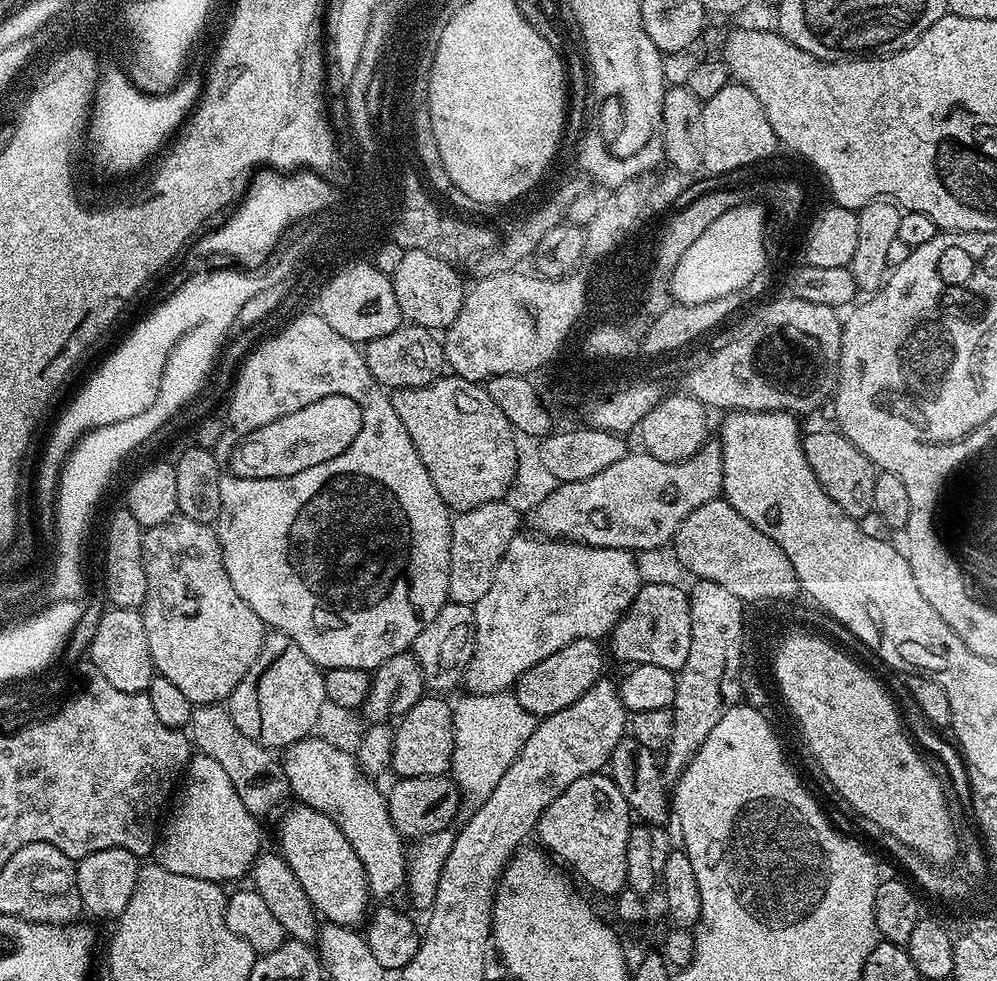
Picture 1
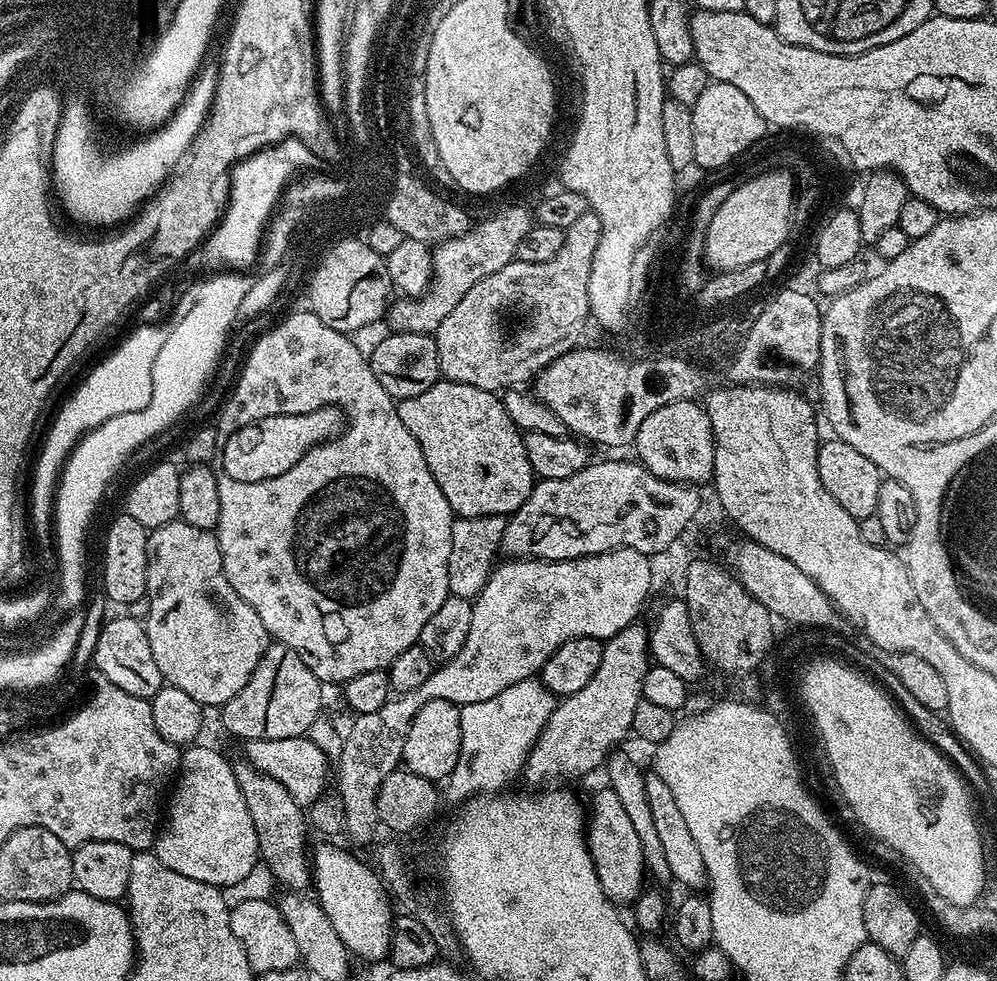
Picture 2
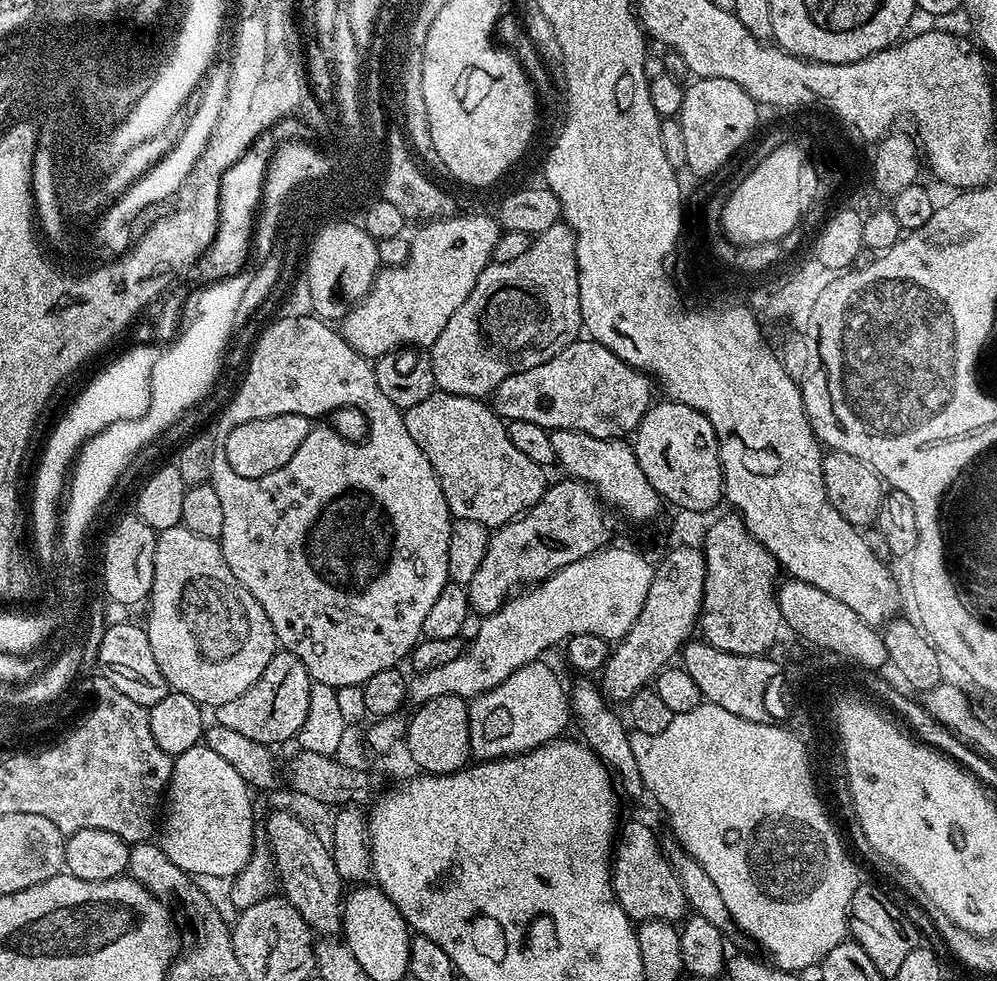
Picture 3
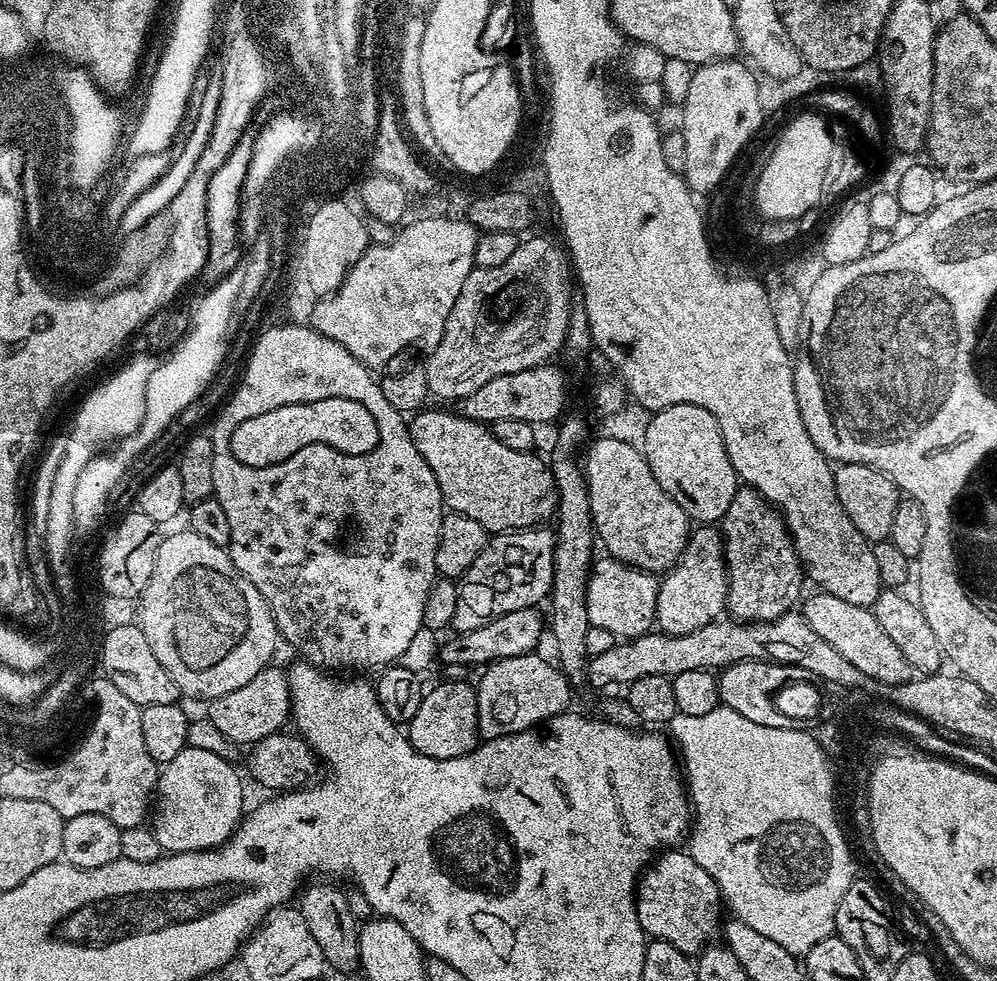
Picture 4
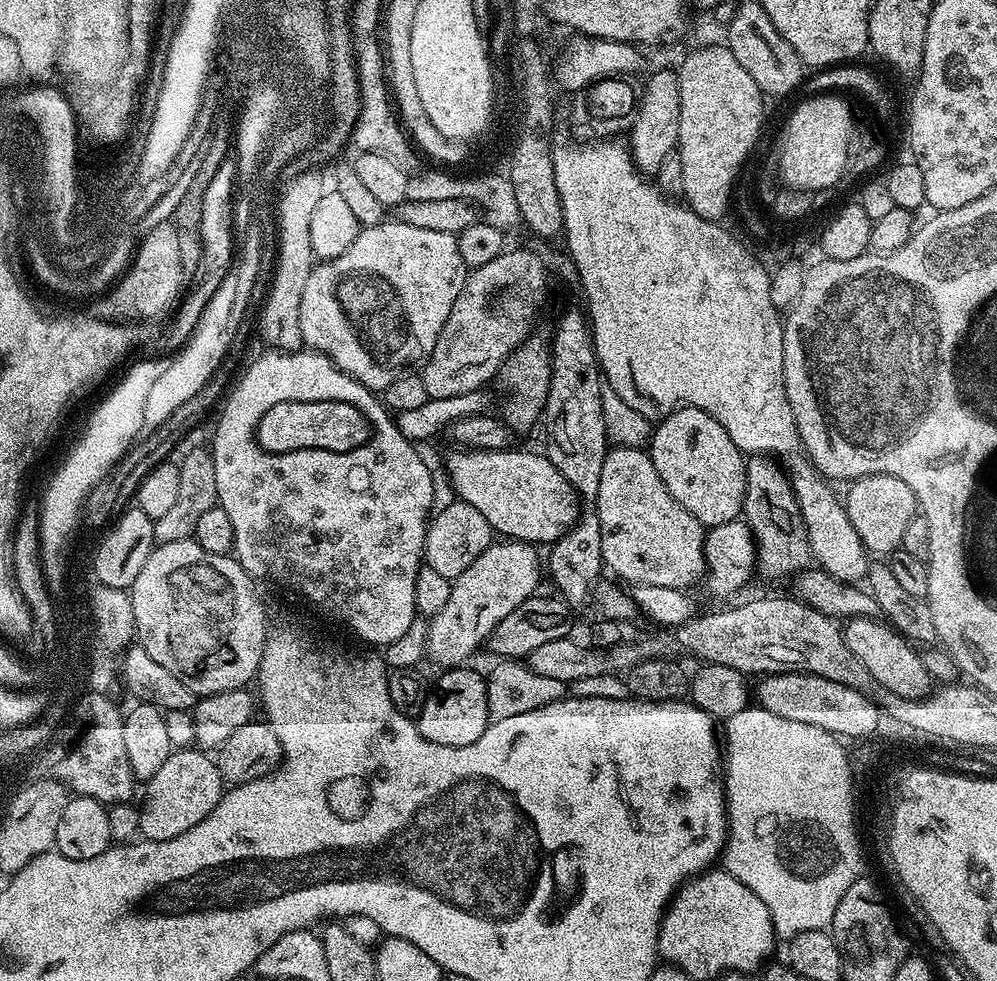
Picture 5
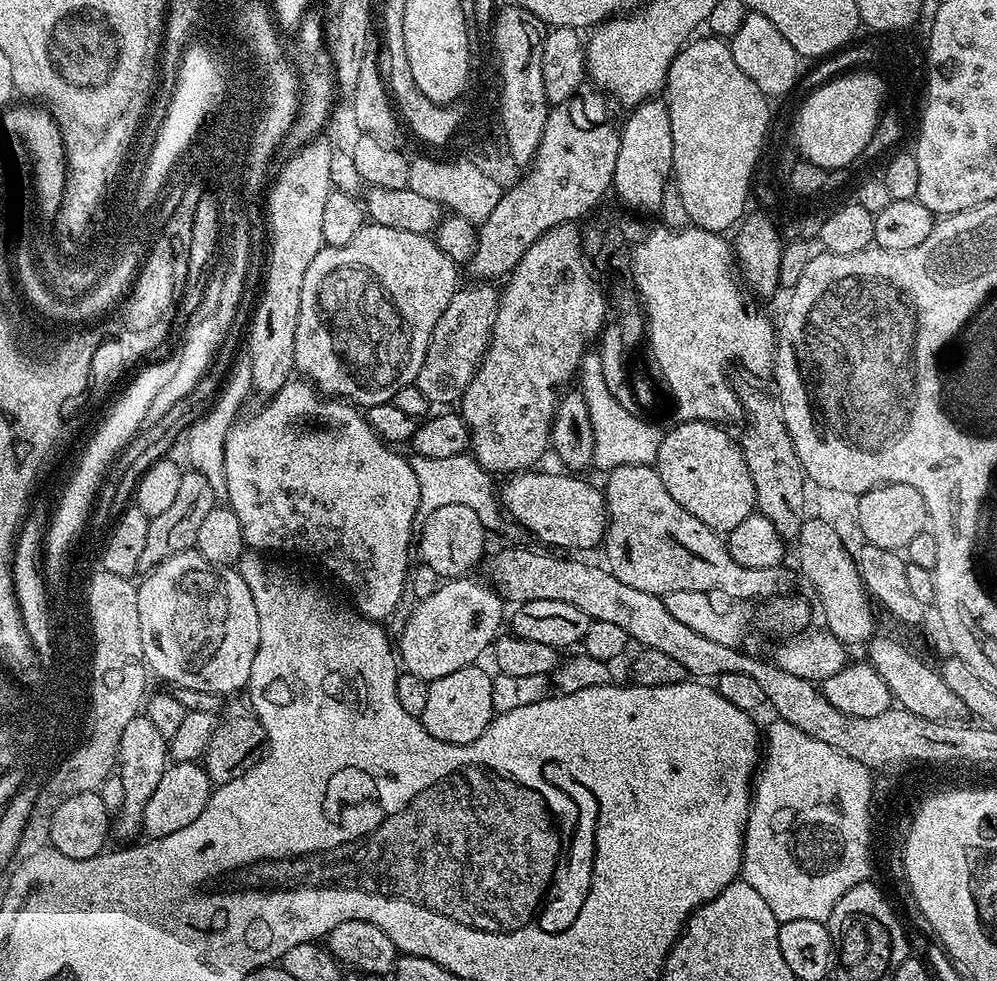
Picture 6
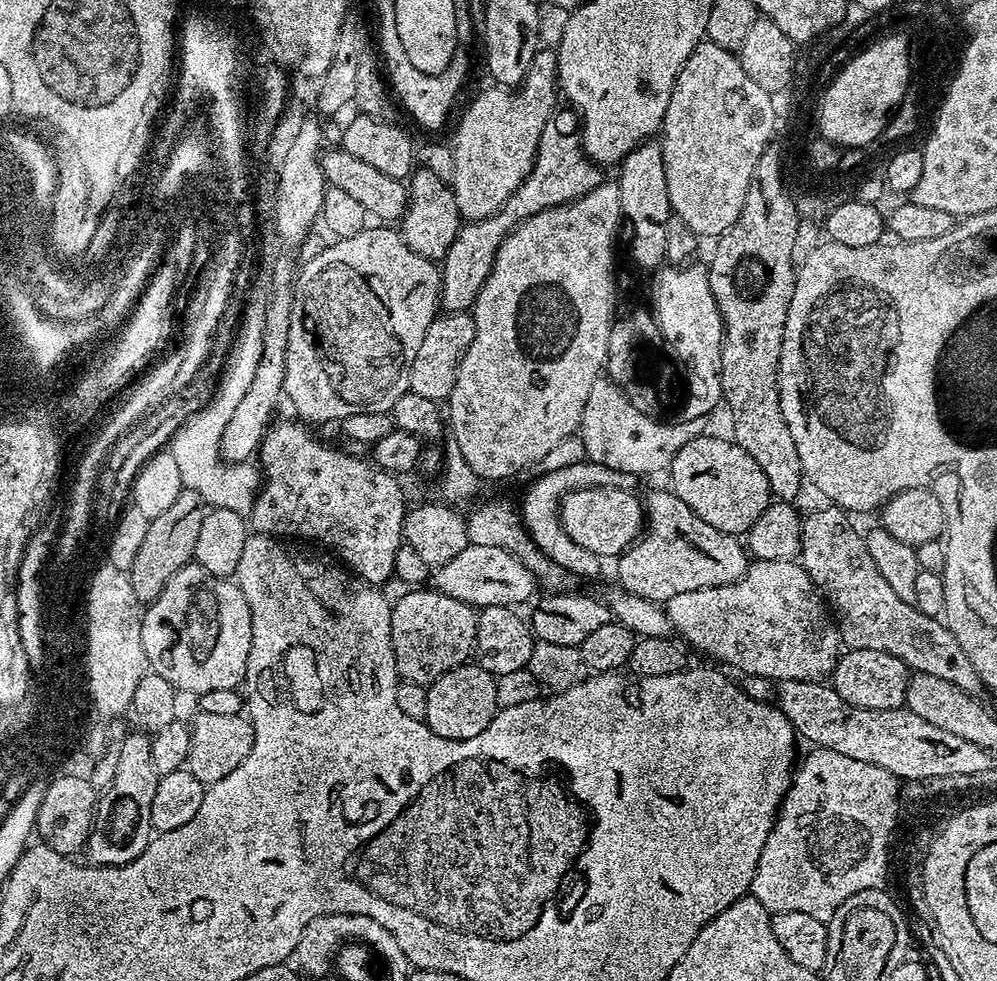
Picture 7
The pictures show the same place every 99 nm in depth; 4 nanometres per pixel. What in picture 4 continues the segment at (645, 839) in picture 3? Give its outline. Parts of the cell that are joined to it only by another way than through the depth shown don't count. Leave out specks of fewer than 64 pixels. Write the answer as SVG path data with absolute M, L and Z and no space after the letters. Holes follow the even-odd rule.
M680 850L661 851L644 869L636 886L636 913L645 937L670 942L692 958L704 951L721 927L722 895L714 877L691 854L676 851Z

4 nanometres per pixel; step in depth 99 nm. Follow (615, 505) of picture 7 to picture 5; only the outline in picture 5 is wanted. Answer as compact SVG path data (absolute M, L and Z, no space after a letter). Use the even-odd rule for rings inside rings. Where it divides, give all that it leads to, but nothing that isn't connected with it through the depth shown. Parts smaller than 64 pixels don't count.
M452 450L442 460L442 468L448 477L452 491L459 503L474 506L486 522L490 522L493 533L509 540L519 540L533 546L551 546L562 538L576 522L579 515L579 499L570 482L558 472L547 455L536 452L489 452L487 450Z

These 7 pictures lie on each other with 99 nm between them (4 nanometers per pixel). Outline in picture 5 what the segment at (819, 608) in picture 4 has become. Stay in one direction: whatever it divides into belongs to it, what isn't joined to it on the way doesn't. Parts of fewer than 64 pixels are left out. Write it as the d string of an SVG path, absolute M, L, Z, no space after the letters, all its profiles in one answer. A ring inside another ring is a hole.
M853 616L843 625L842 633L846 646L866 670L886 690L898 694L902 698L914 698L920 700L929 695L930 677L921 653L909 641L905 640L891 624L881 622L870 616Z

